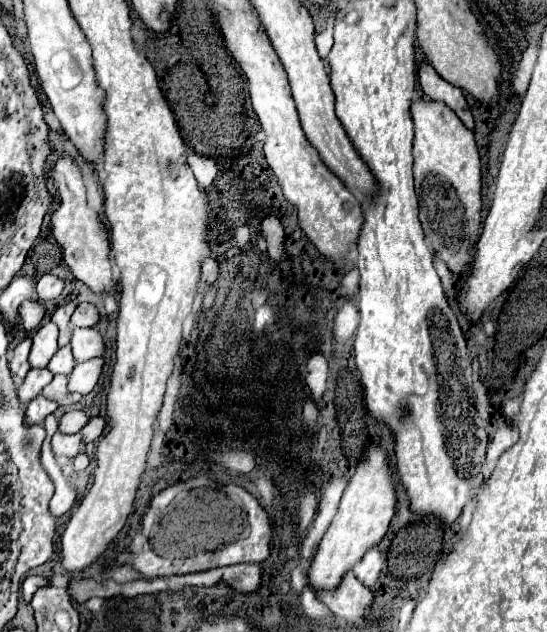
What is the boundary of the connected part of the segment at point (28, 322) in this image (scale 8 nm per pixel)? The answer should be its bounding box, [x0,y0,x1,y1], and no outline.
[20,300,46,332]

